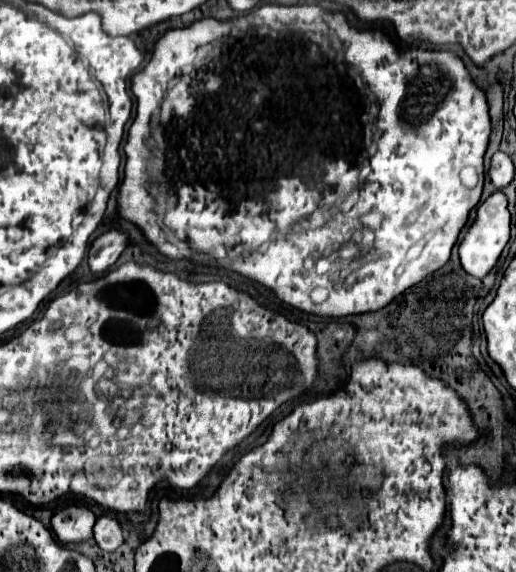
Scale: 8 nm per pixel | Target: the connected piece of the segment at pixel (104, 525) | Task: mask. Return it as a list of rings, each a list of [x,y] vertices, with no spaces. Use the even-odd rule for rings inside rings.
[[[98,517],[96,525],[94,525],[94,539],[98,543],[98,547],[106,553],[112,553],[116,551],[122,543],[124,543],[124,537],[122,537],[122,529],[118,525],[116,519],[112,517]]]

